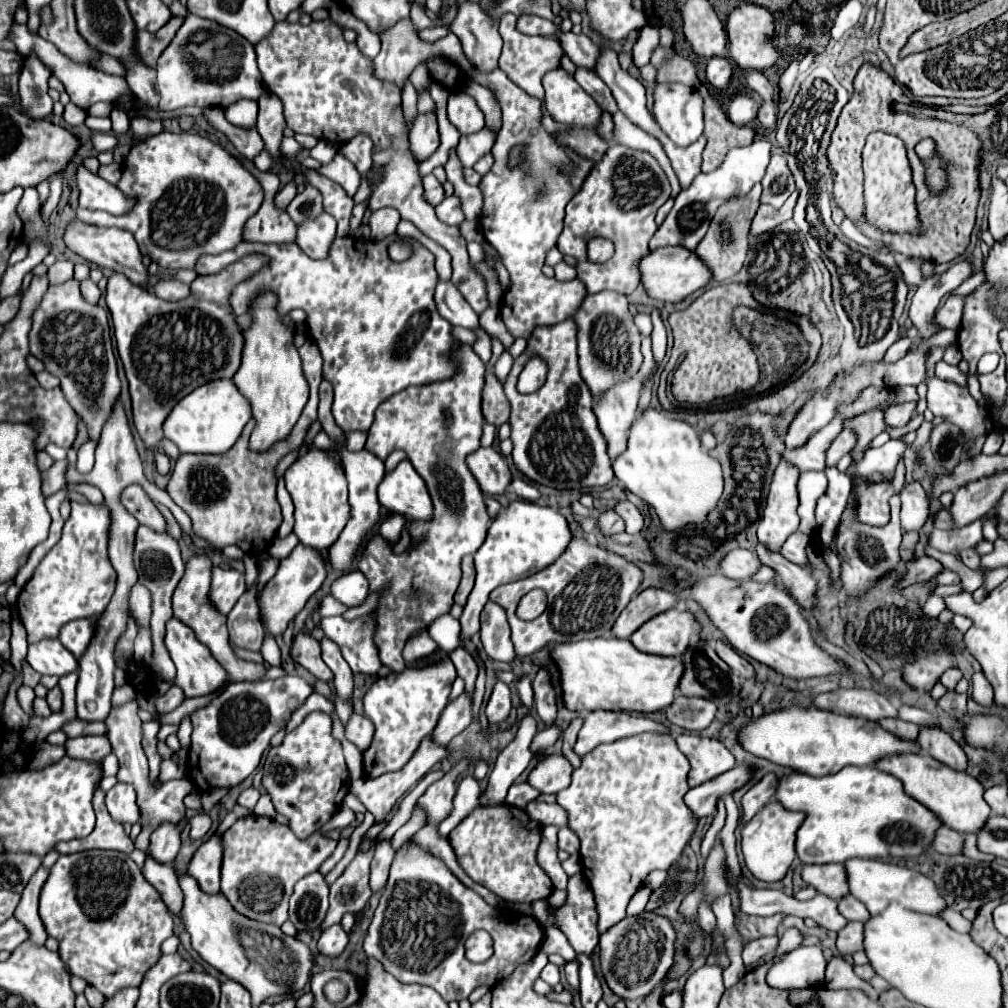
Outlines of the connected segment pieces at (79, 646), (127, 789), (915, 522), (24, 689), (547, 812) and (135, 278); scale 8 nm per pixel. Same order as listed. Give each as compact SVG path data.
M91 617L91 619L77 619L77 621L69 621L67 625L61 627L59 641L75 657L81 657L81 653L85 653L85 645L89 645L89 641L93 639L93 621L95 621L95 617Z
M117 783L111 791L107 791L105 803L107 803L107 809L109 809L113 821L117 821L121 825L125 825L125 823L133 825L141 817L139 807L135 803L135 789L133 789L133 785Z
M909 481L901 491L901 525L903 531L919 531L929 519L929 497L919 481Z
M21 685L19 691L17 691L17 697L19 697L19 705L21 705L21 709L23 709L29 717L33 717L33 699L35 699L33 689L27 687L27 685Z
M533 801L525 807L525 813L539 821L541 825L557 825L557 827L563 827L567 825L567 813L559 807L559 805L549 805L549 803L543 803L543 801Z
M75 219L65 227L63 243L67 245L67 249L81 255L89 263L95 263L99 267L107 267L111 271L123 273L135 285L145 285L147 283L149 273L147 273L147 269L141 261L143 257L141 257L141 251L137 247L137 241L133 239L133 235L129 231L117 229L117 227L95 227L95 225L89 225L89 223L83 223L83 221Z

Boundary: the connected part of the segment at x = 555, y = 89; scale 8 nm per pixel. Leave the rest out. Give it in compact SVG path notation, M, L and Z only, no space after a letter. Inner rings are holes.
M557 69L557 71L551 71L543 77L543 87L545 87L545 107L549 111L549 115L555 119L555 121L561 121L561 123L567 123L571 125L571 131L569 133L563 133L559 135L559 141L565 145L565 147L571 147L573 151L581 153L583 157L591 159L591 161L601 161L605 149L609 147L607 141L603 141L597 133L595 133L595 127L599 123L599 117L601 117L601 109L599 105L593 101L591 95L587 95L579 85L577 81L565 73L563 69Z

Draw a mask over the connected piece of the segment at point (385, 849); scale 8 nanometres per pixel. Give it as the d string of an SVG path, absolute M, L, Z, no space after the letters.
M391 839L379 841L379 845L375 847L373 861L371 861L371 889L373 891L379 891L385 887L393 857L395 857L395 849L391 845Z

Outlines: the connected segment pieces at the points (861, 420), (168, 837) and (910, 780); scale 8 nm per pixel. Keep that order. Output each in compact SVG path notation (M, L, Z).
M869 411L869 413L863 413L859 417L853 417L851 421L845 423L845 427L853 427L857 431L857 447L853 449L853 459L861 459L863 457L863 451L867 447L867 443L877 437L881 431L885 431L885 421L883 421L883 411Z
M163 823L161 827L155 829L151 835L151 845L149 845L149 857L153 857L157 863L173 863L181 845L177 825Z
M899 753L897 757L885 757L885 761L877 761L875 767L897 777L909 797L931 809L943 825L959 833L977 833L991 815L991 809L983 799L985 789L977 777L969 777L967 773L949 769L947 765L925 753Z

